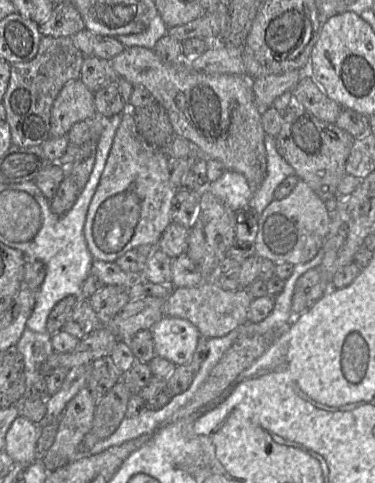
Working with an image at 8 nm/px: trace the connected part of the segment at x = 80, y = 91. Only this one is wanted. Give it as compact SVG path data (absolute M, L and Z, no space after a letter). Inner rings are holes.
M80 79L69 81L52 105L51 138L67 135L74 124L95 115L94 93Z

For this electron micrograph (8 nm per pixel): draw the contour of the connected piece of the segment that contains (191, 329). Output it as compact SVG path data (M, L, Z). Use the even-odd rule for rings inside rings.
M164 316L150 330L156 356L176 366L189 365L201 336L191 322Z

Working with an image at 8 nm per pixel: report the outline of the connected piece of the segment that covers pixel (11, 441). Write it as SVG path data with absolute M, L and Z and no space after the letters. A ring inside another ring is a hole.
M21 414L12 422L5 438L4 452L18 465L29 466L38 460L39 425Z

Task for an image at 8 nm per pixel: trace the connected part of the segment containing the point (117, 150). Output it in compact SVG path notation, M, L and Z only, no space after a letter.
M130 109L122 113L104 170L92 197L84 224L84 236L94 260L115 262L119 257L140 245L158 246L159 240L172 222L172 200L178 189L173 185L168 171L168 156L153 147L139 134Z

